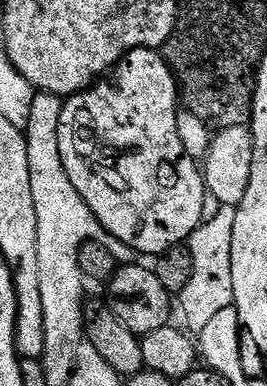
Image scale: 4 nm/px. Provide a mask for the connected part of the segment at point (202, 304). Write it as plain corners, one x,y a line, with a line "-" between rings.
220,204
217,213
211,218
206,218
190,238
187,246
193,257
193,276
189,284
179,296
181,309
187,324
186,328
193,333
198,333
222,309
227,309
234,304
232,275
232,245
233,227
236,225
236,207

